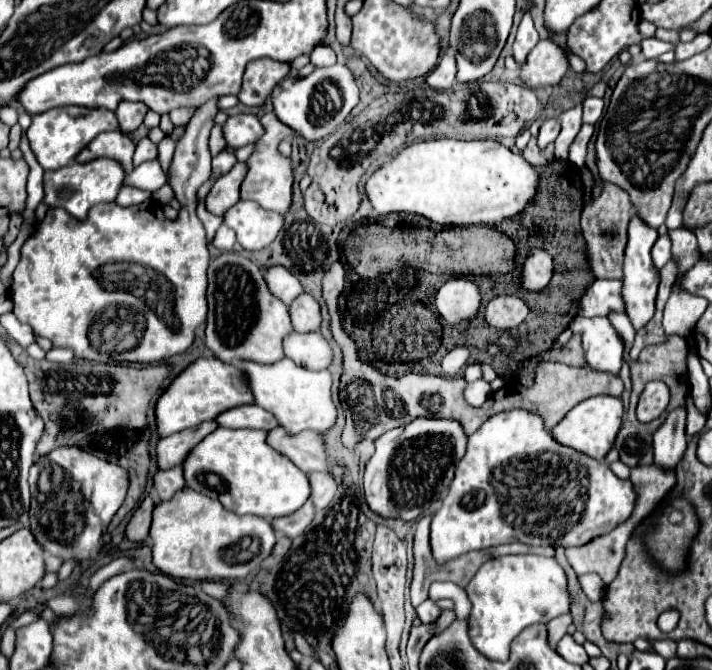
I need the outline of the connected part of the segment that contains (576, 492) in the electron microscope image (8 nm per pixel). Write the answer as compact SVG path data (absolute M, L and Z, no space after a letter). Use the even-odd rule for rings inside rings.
M525 409L503 411L467 437L467 451L455 467L449 493L431 521L433 557L445 563L469 551L513 541L579 547L627 521L635 499L629 479L619 479L605 463L555 443L539 415ZM495 469L505 469L505 477L495 479Z

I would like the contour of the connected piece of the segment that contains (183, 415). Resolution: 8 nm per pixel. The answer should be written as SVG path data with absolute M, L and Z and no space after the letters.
M201 357L187 365L171 383L169 387L161 393L161 397L155 403L155 421L157 421L157 435L167 437L177 431L197 427L203 421L215 419L219 413L237 407L237 405L247 405L253 403L253 395L249 391L245 375L217 357Z

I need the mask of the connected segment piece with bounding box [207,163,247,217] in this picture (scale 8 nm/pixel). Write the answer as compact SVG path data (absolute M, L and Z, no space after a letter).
M237 163L227 175L219 177L213 183L211 193L207 195L207 209L223 217L223 213L239 201L239 187L245 175L247 175L247 163Z

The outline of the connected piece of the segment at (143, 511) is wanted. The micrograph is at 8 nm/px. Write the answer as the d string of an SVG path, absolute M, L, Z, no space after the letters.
M145 497L141 501L141 505L135 509L135 513L131 515L127 527L125 527L125 537L129 541L135 543L143 543L149 535L149 527L151 527L151 511L153 511L153 499Z

